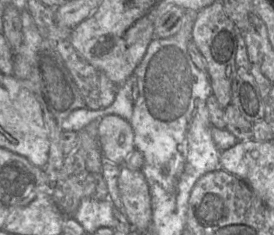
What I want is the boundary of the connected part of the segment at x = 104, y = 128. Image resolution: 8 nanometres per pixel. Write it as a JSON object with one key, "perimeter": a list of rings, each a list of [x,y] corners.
{"perimeter":[[[115,114],[101,117],[97,124],[98,141],[105,161],[123,165],[135,149],[131,125]]]}

